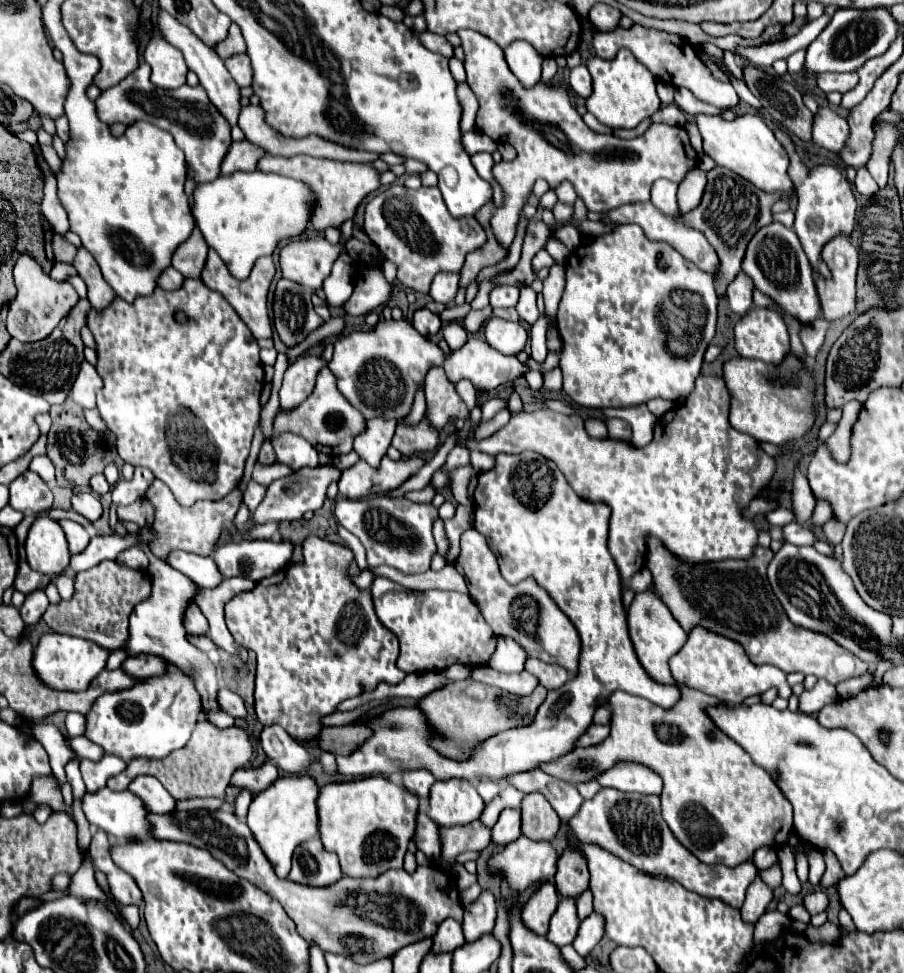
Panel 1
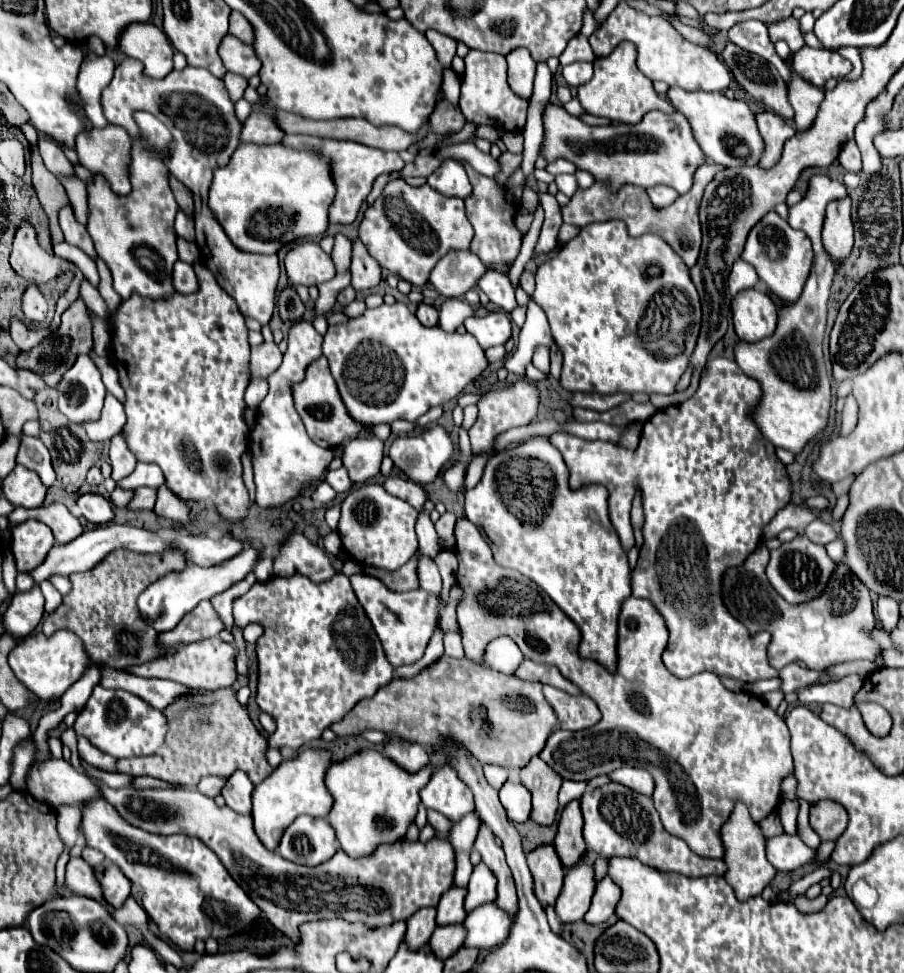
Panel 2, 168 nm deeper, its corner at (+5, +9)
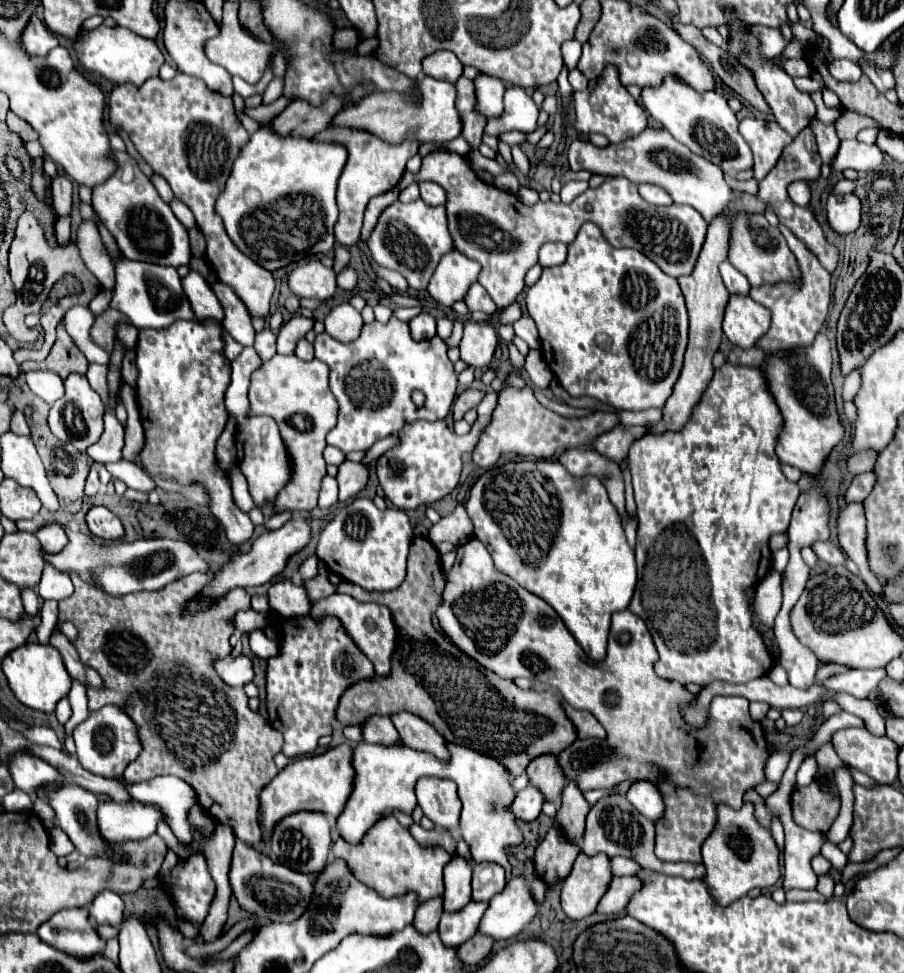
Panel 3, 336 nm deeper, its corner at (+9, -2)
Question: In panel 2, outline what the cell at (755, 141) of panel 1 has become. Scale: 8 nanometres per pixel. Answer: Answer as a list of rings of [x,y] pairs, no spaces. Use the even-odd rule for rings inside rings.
[[[671,87],[667,93],[671,105],[683,113],[691,127],[693,135],[707,157],[723,167],[735,167],[735,157],[745,157],[745,165],[757,165],[763,153],[763,139],[755,127],[755,113],[751,107],[737,99],[727,99],[723,93],[703,93],[703,91],[683,91]]]

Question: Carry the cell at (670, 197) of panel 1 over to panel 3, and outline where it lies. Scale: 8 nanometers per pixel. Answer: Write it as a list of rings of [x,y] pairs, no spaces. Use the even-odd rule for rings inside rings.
[[[639,184],[639,194],[649,202],[649,204],[655,204],[655,206],[669,206],[673,204],[671,196],[659,188],[659,186],[653,186],[653,184]]]

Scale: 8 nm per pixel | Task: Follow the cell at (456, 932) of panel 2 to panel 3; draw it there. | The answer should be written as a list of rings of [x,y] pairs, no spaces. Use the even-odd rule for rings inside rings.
[[[471,900],[463,910],[445,912],[439,924],[439,934],[443,944],[457,948],[459,944],[467,942],[467,938],[471,938],[471,934],[477,932],[479,918],[483,918],[485,910],[487,910],[487,902]]]

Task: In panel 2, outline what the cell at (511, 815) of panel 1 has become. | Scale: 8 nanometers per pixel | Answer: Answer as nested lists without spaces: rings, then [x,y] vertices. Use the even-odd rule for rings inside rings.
[[[505,783],[499,791],[499,799],[513,823],[525,823],[531,813],[531,795],[521,783]]]

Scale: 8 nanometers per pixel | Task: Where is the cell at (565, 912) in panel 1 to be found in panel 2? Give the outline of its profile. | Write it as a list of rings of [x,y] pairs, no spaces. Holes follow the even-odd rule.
[[[585,857],[579,865],[565,873],[561,895],[555,901],[555,913],[561,919],[561,923],[573,923],[583,919],[583,915],[589,909],[593,889],[593,869]]]

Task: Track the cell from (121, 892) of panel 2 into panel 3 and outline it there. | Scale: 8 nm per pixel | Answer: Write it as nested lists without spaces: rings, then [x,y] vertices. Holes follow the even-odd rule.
[[[103,890],[95,896],[89,914],[97,920],[97,924],[109,924],[119,926],[123,920],[123,900],[119,894],[113,894],[111,890]]]

